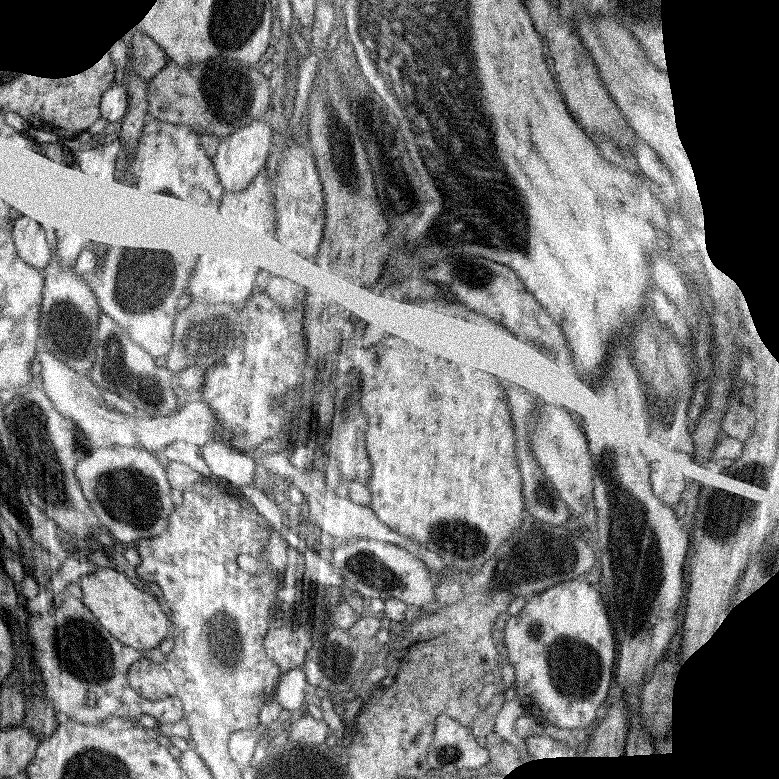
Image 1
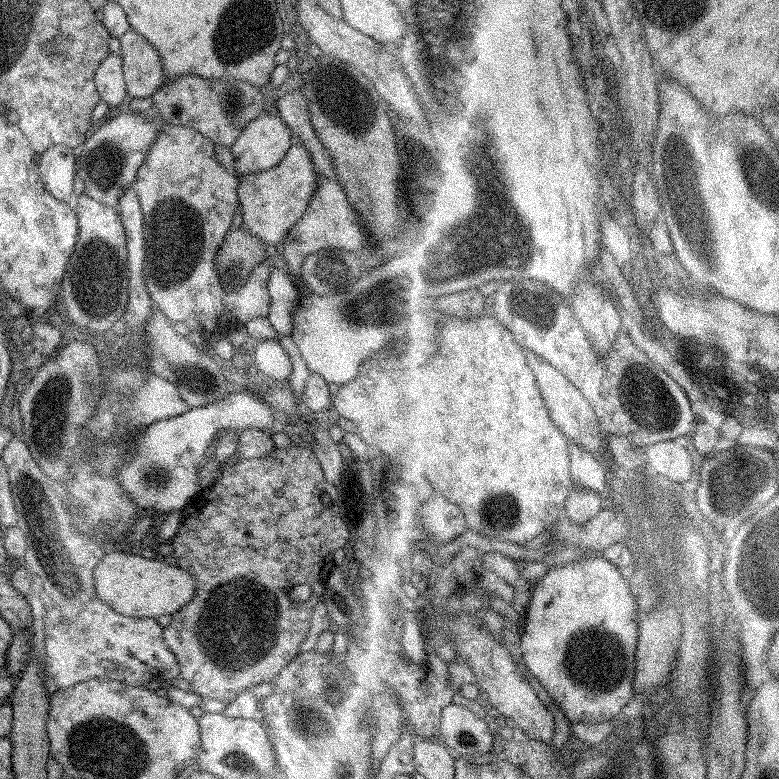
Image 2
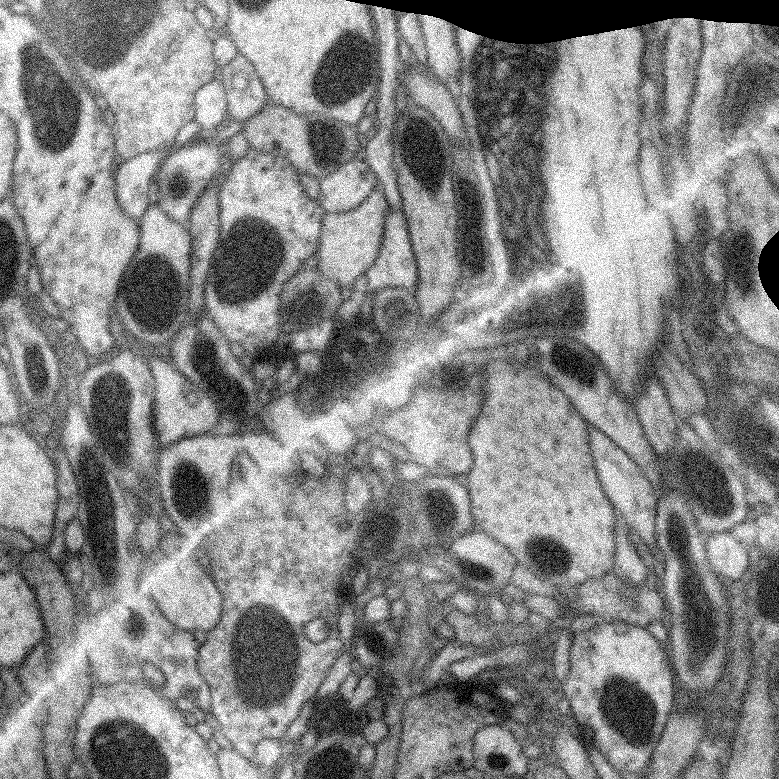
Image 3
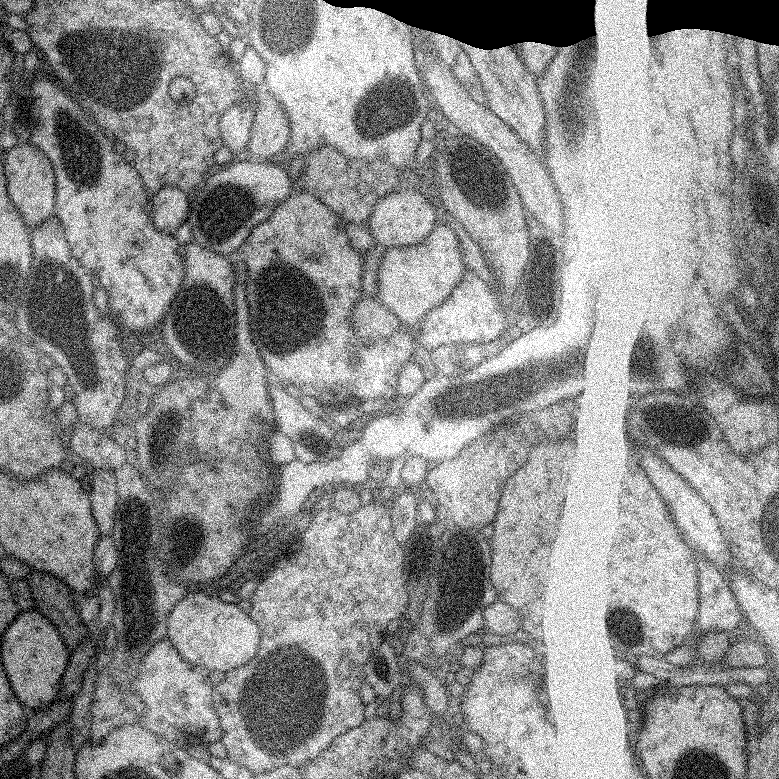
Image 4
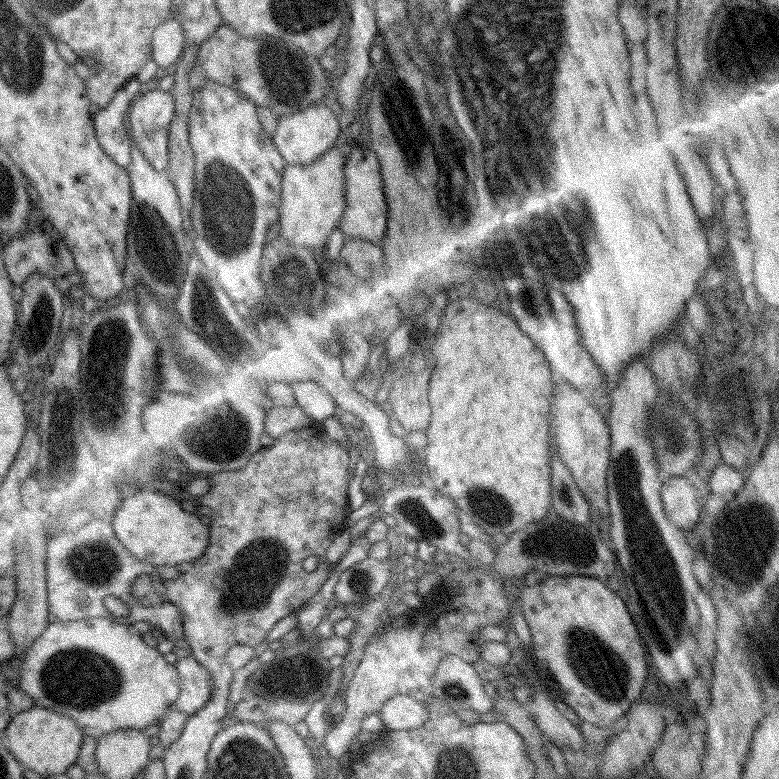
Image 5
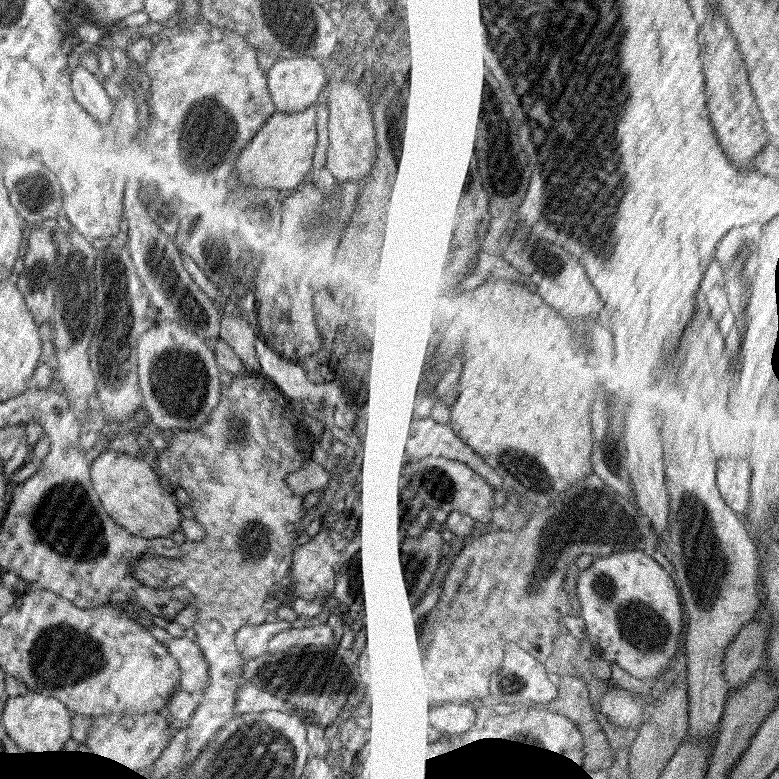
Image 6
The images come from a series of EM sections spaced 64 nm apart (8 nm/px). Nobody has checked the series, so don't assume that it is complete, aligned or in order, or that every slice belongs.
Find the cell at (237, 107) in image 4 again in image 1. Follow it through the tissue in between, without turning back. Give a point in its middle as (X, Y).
(115, 101)

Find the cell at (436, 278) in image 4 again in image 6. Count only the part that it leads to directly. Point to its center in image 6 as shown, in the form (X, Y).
(281, 156)

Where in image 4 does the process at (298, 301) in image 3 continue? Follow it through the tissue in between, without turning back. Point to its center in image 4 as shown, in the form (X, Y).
(373, 321)

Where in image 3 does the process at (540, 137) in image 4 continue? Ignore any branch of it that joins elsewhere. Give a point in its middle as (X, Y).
(443, 58)

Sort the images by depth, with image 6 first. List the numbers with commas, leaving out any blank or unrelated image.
6, 1, 5, 3, 2, 4

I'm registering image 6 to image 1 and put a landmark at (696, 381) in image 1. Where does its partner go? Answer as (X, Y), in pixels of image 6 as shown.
(731, 356)

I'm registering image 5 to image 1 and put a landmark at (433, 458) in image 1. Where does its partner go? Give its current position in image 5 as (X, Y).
(478, 423)

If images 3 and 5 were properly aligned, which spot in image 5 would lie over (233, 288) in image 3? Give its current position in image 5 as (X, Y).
(222, 246)

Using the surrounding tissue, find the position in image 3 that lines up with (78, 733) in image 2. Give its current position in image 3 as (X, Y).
(108, 733)

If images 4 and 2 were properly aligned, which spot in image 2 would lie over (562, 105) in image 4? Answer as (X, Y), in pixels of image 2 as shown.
(431, 11)

